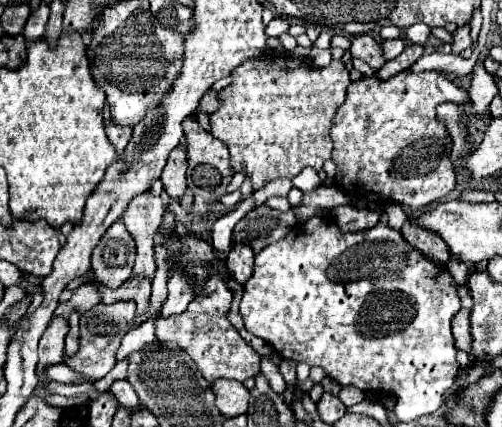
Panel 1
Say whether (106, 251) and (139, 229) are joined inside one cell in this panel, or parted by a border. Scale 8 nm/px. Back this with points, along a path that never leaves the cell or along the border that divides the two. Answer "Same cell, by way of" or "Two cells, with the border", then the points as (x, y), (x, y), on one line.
Two cells, with the border (122, 220), (123, 224), (126, 226), (126, 229), (130, 232), (130, 235), (132, 236), (134, 243), (136, 244), (135, 263), (132, 269), (131, 276)

